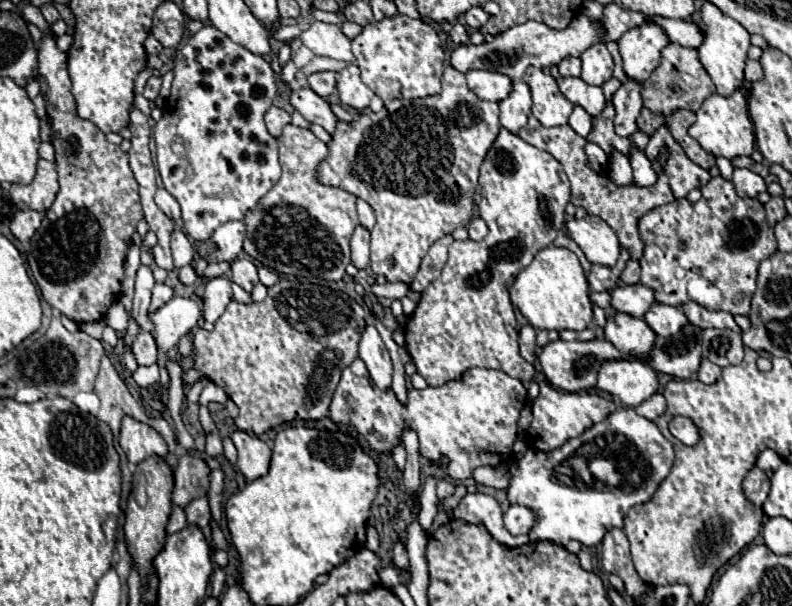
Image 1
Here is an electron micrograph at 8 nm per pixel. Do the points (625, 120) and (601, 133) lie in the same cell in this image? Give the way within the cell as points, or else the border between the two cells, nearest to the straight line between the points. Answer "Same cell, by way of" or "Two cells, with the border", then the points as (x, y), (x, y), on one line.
Two cells, with the border (612, 101), (612, 104), (614, 104), (614, 108), (616, 109), (616, 117), (614, 118), (616, 134), (618, 134), (618, 136), (621, 137), (629, 137)

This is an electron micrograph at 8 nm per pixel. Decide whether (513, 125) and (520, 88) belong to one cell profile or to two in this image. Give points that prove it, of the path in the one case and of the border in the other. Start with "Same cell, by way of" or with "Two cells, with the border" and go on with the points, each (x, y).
Same cell, by way of (522, 97)

